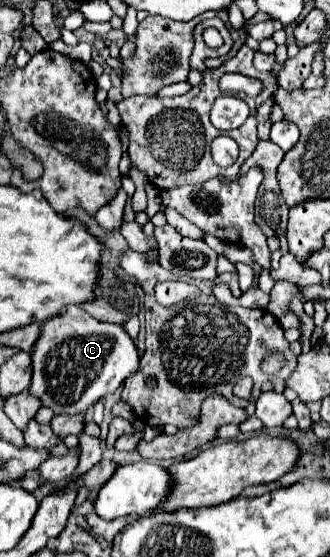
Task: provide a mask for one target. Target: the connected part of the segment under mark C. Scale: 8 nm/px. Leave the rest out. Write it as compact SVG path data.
M69 306L63 314L57 318L51 318L43 322L41 334L31 350L31 368L33 378L29 392L43 402L43 406L51 408L55 414L85 414L89 406L103 400L107 394L113 394L129 376L133 376L139 370L139 352L133 344L133 340L127 336L123 326L99 322L93 316L89 316L79 306Z

